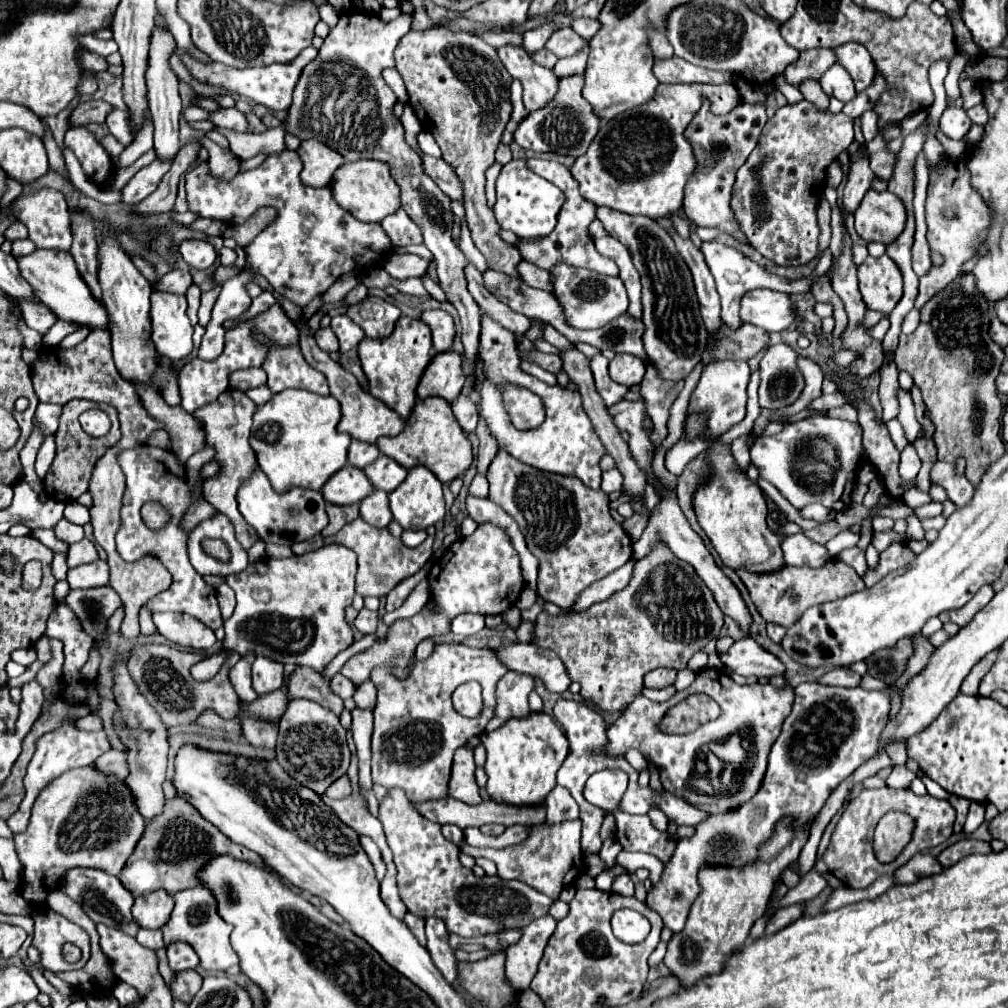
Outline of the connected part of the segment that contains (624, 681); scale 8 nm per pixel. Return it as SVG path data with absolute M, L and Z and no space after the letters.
M659 543L645 559L637 561L631 583L623 591L615 593L611 599L591 605L589 609L583 609L579 613L541 613L535 621L533 643L543 649L551 649L559 657L563 657L569 677L581 683L581 695L587 701L593 701L605 711L617 711L625 709L641 693L645 673L657 667L667 667L675 671L685 669L687 661L711 639L715 639L721 627L723 613L715 603L713 593L697 577L691 565L679 561L663 543Z

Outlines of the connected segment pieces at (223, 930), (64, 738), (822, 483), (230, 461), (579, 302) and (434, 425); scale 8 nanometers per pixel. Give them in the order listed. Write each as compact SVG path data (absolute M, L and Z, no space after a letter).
M197 885L193 889L179 891L173 897L175 897L175 909L171 913L171 921L163 927L165 945L171 945L175 941L189 943L199 953L201 967L209 969L209 971L225 971L225 969L237 965L239 959L229 943L231 927L219 917L213 895L207 889L203 889L201 885Z
M69 721L65 725L61 725L61 729L55 729L51 733L45 733L43 737L39 737L39 743L35 743L35 755L33 755L28 767L27 775L25 775L25 789L27 795L23 799L23 803L19 805L19 809L7 819L7 825L13 833L23 833L27 829L29 823L29 815L31 815L31 805L35 801L35 797L41 793L41 789L51 783L53 779L57 779L59 775L63 775L69 769L75 767L87 767L91 765L99 755L103 755L109 747L109 741L105 737L105 733L85 733L85 731L77 731L73 727L75 721Z
M811 415L797 423L785 425L785 429L773 437L757 437L751 447L751 461L757 465L759 475L771 481L795 509L803 509L809 503L821 503L831 511L843 511L851 503L855 473L861 461L861 451L863 451L861 433L863 431L857 423L833 419L829 415Z
M227 389L223 391L213 403L207 403L199 409L195 409L195 417L199 417L199 421L203 421L203 431L205 431L205 447L213 447L215 455L213 461L221 467L219 475L209 477L203 483L203 497L221 513L225 513L231 523L235 525L235 533L239 543L249 549L255 541L259 541L259 535L255 533L255 529L251 529L251 525L247 525L243 521L243 515L237 509L237 499L235 493L239 489L239 485L253 473L253 469L257 467L257 457L249 445L249 429L251 429L251 417L257 411L257 405L243 393L243 391L235 391L235 389Z
M555 265L555 269L549 271L551 275L551 285L553 285L553 295L557 297L567 325L575 329L599 329L619 317L621 313L627 311L629 299L625 285L619 277L607 277L599 275L591 269L579 269L573 265Z
M427 397L423 401L417 401L405 431L395 437L379 437L377 445L383 455L395 457L395 461L405 469L425 465L441 483L451 483L453 479L461 477L473 463L471 441L455 421L451 405L441 397Z

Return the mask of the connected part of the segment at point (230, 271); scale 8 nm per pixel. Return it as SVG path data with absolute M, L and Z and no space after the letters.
M237 245L237 261L235 261L235 267L219 267L219 269L215 269L215 273L213 273L213 279L215 279L215 283L221 287L225 281L229 281L229 279L233 279L233 277L237 277L241 271L243 271L243 267L245 267L245 253L243 253L242 247Z

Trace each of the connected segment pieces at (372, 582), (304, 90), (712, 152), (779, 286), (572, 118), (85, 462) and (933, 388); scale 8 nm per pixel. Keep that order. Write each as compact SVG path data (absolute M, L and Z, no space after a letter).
M357 517L355 521L347 523L337 535L331 537L323 537L323 535L315 535L307 541L301 543L293 543L291 549L295 555L303 555L307 551L319 549L327 543L339 543L345 545L349 549L353 549L359 557L359 571L357 571L357 587L355 591L363 597L385 597L395 585L399 585L403 579L407 579L409 575L415 575L433 555L433 537L427 537L419 547L409 549L407 545L403 545L401 539L393 537L389 533L389 529L377 529L369 523L365 523L361 517Z
M353 7L347 13L339 15L337 25L331 27L329 35L325 37L317 59L303 69L293 93L289 117L285 121L287 133L297 135L299 139L317 139L341 153L347 161L375 159L389 165L391 177L401 187L403 209L411 217L411 221L423 231L425 247L435 257L439 283L447 291L449 301L459 311L463 327L461 339L467 359L467 363L463 365L463 373L467 375L467 381L473 383L475 363L479 359L477 353L481 333L481 311L471 293L467 291L467 281L463 273L467 259L451 239L451 201L435 185L435 181L431 181L431 177L423 173L419 155L405 143L405 129L401 121L393 115L397 95L381 77L381 71L385 67L395 67L393 51L399 39L411 29L411 15L403 13L397 19L383 21L375 13L359 11L361 9Z
M704 100L695 117L691 119L691 123L687 125L685 137L693 149L697 167L685 185L685 197L681 209L687 215L687 219L693 221L697 227L719 227L723 229L723 233L735 237L737 241L747 241L745 235L739 231L737 223L733 221L729 201L735 183L735 173L745 163L749 153L755 149L765 123L767 123L765 103L743 101L727 115L713 115L709 101Z
M705 241L701 245L701 251L705 255L705 261L707 261L707 267L711 269L711 275L715 279L715 285L717 285L717 291L721 295L721 319L729 325L729 329L739 329L739 307L741 307L741 299L745 293L749 293L751 289L755 287L769 287L773 291L783 291L783 293L809 293L813 283L829 269L831 265L831 251L825 249L819 257L819 265L813 269L813 273L805 279L787 279L787 277L781 277L781 275L775 275L775 273L769 273L767 269L763 269L761 265L757 265L755 261L751 261L747 255L743 255L741 251L737 251L735 247L729 247L725 243L717 243L717 241Z
M583 75L561 77L559 79L559 93L555 95L555 101L551 101L551 105L547 105L547 109L539 109L535 113L529 113L515 129L513 141L519 147L531 149L537 153L553 151L553 153L569 155L575 159L579 155L583 155L599 131L599 117L593 113L591 105L583 99L581 89L583 89Z
M73 399L69 401L65 407L63 407L63 415L61 415L61 421L59 421L59 429L55 433L55 443L57 443L57 455L55 455L55 461L53 465L49 467L49 473L45 475L43 479L43 489L47 491L47 495L52 498L57 498L57 501L75 501L79 495L83 495L87 489L89 489L89 479L91 479L91 473L93 473L93 467L97 463L99 457L105 455L105 451L113 445L119 443L121 439L121 431L119 431L119 419L117 419L117 409L113 405L105 405L107 409L107 415L111 417L111 431L105 435L105 437L91 437L87 435L81 425L79 425L79 415L85 411L85 409L91 409L91 407L103 407L99 403L91 403L91 401L85 401L85 399Z
M973 273L959 275L955 281L951 281L951 285L947 285L921 309L919 327L907 339L899 339L899 345L895 349L895 363L899 371L907 371L923 393L929 419L935 425L933 439L939 449L939 461L953 463L955 457L963 457L967 461L967 469L965 469L967 479L973 485L979 485L989 463L997 461L1005 453L1005 443L1001 441L999 435L1003 405L995 387L995 377L999 375L1005 353L989 337L991 317L993 317L993 307L981 293L977 293Z

